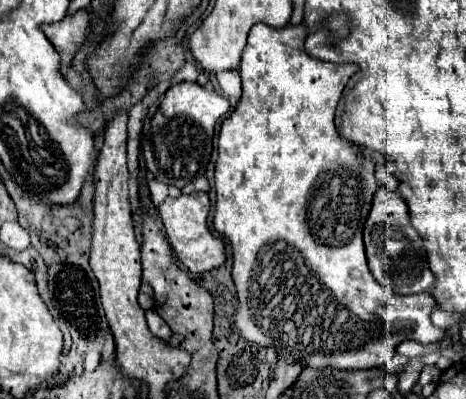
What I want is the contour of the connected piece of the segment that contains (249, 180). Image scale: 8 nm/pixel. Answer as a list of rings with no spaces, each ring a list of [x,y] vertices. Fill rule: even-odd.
[[[256,24],[250,30],[248,44],[242,54],[242,98],[236,110],[222,122],[220,136],[218,136],[218,160],[216,160],[216,212],[214,212],[214,230],[228,240],[234,254],[234,266],[232,266],[232,280],[238,292],[238,308],[234,312],[234,326],[238,328],[240,336],[256,344],[260,348],[274,348],[278,358],[284,358],[288,362],[300,362],[304,368],[338,368],[338,370],[364,370],[364,368],[376,368],[392,360],[396,354],[396,346],[404,340],[416,340],[420,344],[436,344],[440,338],[444,338],[444,330],[436,328],[430,322],[430,312],[434,310],[434,302],[430,294],[412,294],[412,296],[398,296],[390,288],[384,288],[378,284],[366,264],[364,244],[362,244],[362,228],[364,218],[368,216],[368,206],[372,204],[372,194],[378,188],[378,182],[374,178],[374,162],[368,158],[358,156],[356,146],[348,146],[344,138],[338,136],[334,128],[334,112],[338,106],[338,100],[342,96],[344,86],[348,84],[350,76],[358,70],[356,64],[334,64],[324,62],[318,58],[310,58],[304,52],[304,38],[306,28],[304,26],[286,26],[286,28],[270,28],[266,24]]]

